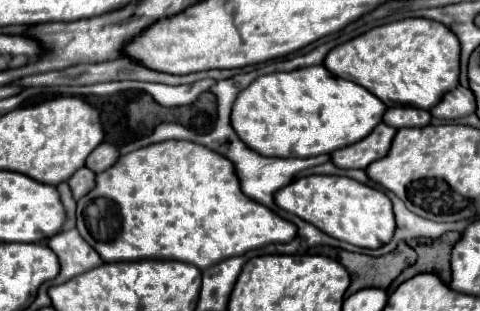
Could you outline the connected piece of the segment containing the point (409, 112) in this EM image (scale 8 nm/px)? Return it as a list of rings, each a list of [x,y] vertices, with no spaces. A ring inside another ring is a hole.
[[[391,107],[383,115],[383,123],[401,129],[401,127],[427,127],[431,125],[431,113],[417,107]]]

